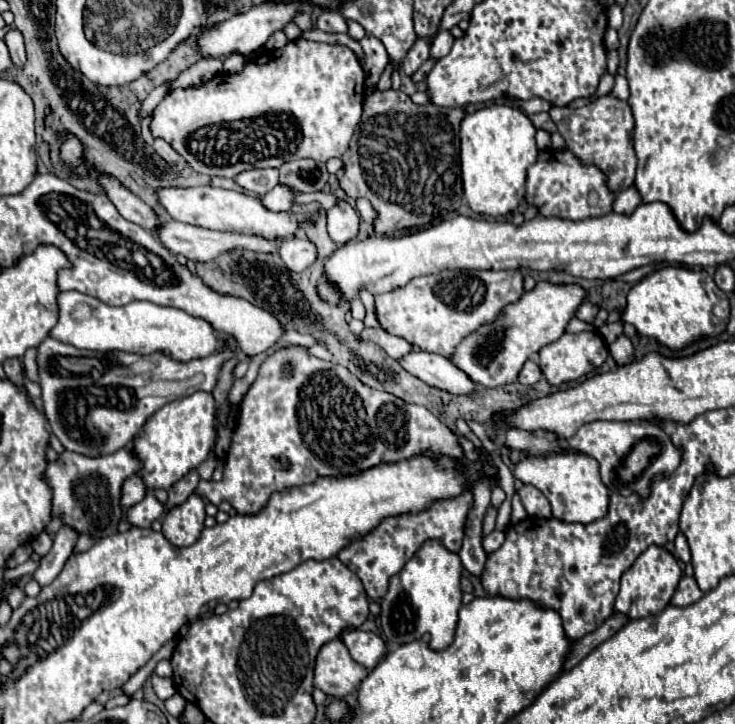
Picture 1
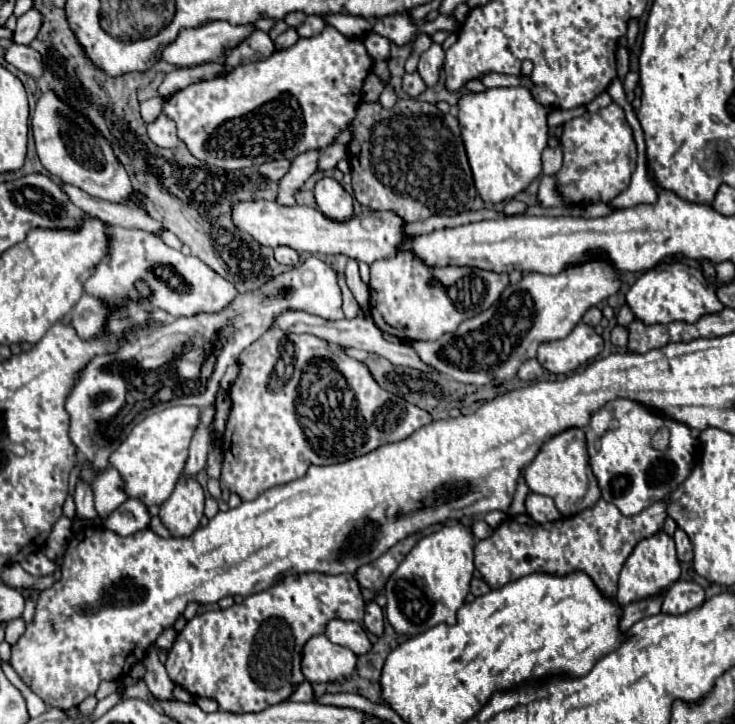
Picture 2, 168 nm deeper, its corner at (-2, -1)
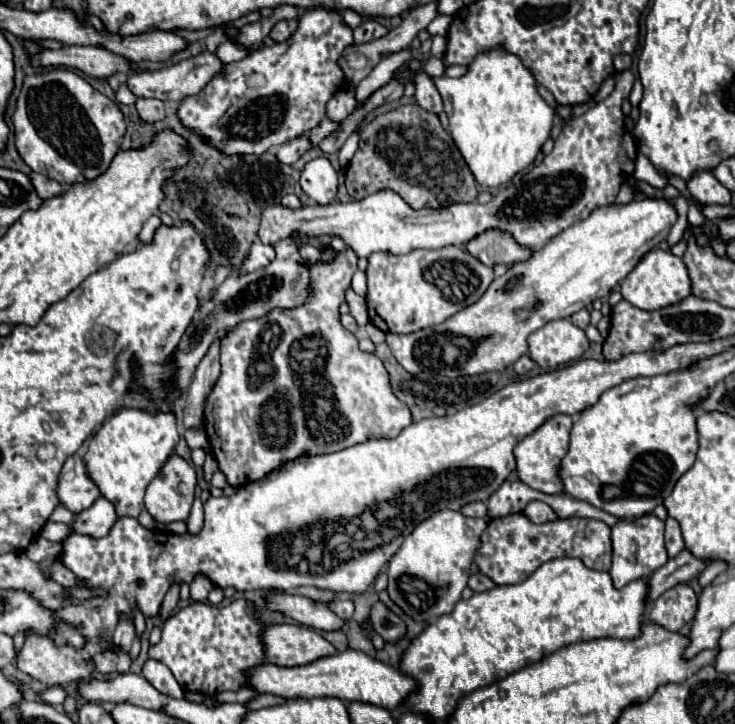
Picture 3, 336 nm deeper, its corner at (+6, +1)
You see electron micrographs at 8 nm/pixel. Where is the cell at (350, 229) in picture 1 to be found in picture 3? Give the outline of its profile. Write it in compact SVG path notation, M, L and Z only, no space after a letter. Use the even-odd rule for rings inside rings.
M327 158L309 162L301 172L303 192L317 204L329 204L337 198L337 172Z

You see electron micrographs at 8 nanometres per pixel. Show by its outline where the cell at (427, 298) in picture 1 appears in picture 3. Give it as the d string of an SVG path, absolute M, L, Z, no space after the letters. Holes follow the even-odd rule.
M459 246L437 250L413 250L403 256L375 252L367 264L367 308L371 322L383 332L411 334L441 324L455 312L475 304L489 288L495 274L491 268L467 256Z

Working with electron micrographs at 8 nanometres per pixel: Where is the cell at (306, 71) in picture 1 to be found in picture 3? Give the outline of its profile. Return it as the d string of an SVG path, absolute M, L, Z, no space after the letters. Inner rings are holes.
M325 8L307 10L299 20L299 32L295 32L291 40L255 50L239 62L225 64L221 72L207 82L201 94L187 96L179 104L177 116L185 128L193 130L197 136L205 138L207 144L227 156L263 154L271 146L281 146L309 134L327 116L327 102L345 84L345 74L339 66L339 58L343 56L343 50L351 44L351 28L343 24L339 12Z

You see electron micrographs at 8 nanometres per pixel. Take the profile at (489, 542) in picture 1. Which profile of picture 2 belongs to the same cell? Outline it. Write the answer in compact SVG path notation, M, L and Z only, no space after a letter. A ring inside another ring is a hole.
M477 518L477 520L473 520L471 524L473 524L471 530L473 530L473 534L475 534L477 540L483 540L483 538L487 538L487 536L493 532L493 528L491 528L483 518Z

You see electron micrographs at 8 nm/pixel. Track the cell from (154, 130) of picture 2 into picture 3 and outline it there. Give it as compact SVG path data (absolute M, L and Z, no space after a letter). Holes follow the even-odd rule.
M139 98L137 104L135 104L135 108L137 108L141 120L147 122L147 124L155 124L155 122L165 120L165 104L161 100Z

